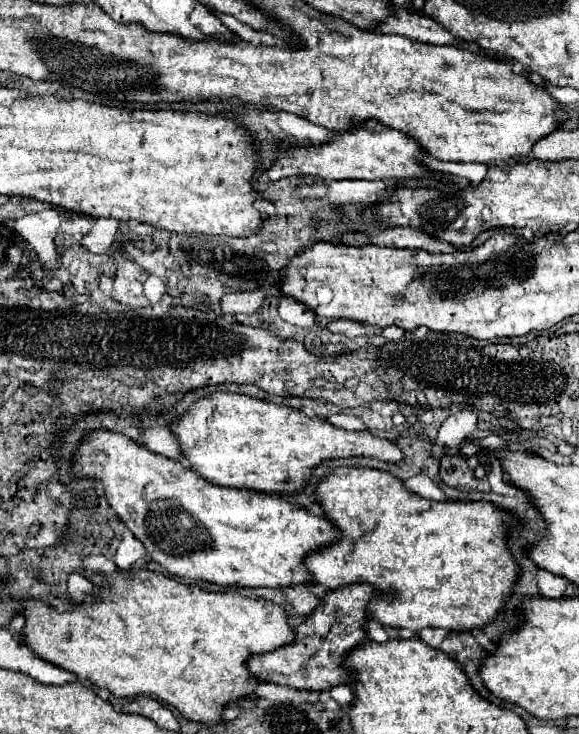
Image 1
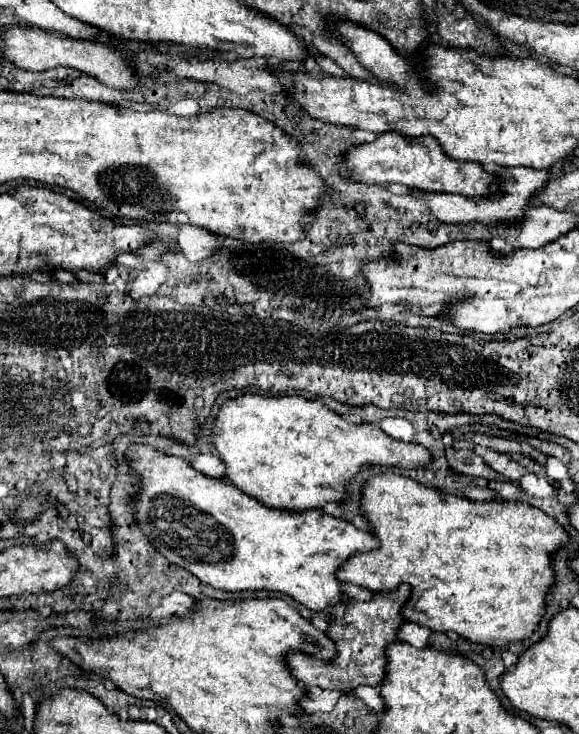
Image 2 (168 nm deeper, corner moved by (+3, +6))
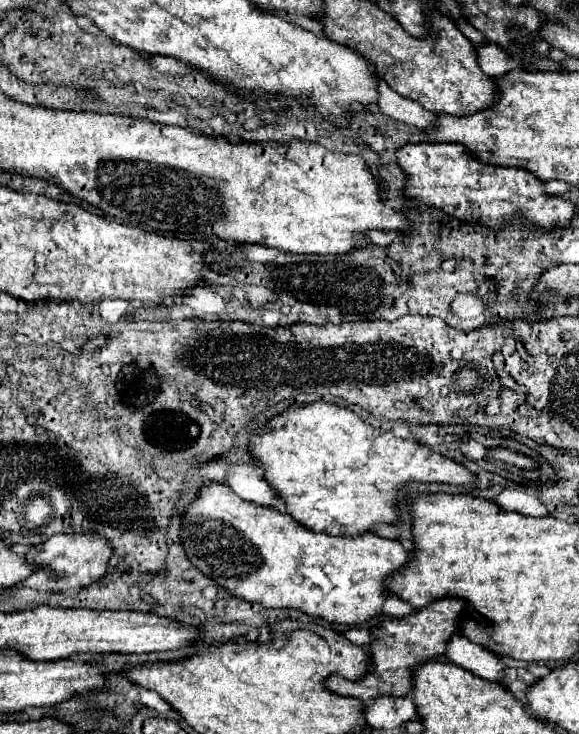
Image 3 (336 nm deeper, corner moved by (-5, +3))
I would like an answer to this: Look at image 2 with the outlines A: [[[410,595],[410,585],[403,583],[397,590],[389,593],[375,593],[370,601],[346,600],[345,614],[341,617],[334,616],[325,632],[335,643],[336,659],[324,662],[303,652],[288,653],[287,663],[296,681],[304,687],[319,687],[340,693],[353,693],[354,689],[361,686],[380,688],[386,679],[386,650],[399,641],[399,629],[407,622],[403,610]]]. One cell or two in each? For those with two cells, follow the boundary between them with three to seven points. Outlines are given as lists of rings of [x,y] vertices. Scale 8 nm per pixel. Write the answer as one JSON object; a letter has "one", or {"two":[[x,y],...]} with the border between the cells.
{"A":"one"}

